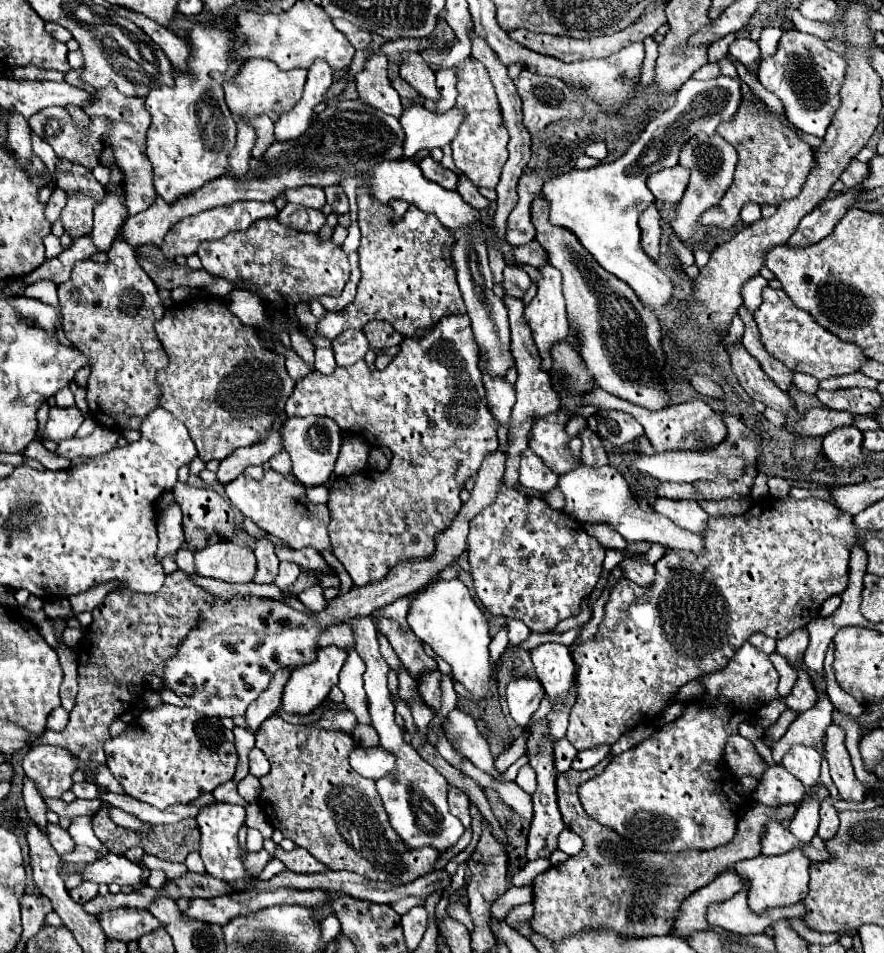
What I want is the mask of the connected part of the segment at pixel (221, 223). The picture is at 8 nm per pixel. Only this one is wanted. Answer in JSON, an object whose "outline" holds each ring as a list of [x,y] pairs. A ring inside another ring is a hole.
{"outline":[[[241,201],[241,203],[231,203],[227,207],[213,207],[209,211],[203,211],[199,215],[193,217],[185,217],[181,221],[177,221],[177,225],[173,225],[169,229],[169,233],[165,235],[163,245],[159,247],[165,255],[165,259],[173,261],[177,255],[193,255],[197,253],[197,247],[201,241],[209,241],[209,239],[221,239],[231,231],[241,231],[251,227],[255,221],[263,219],[263,217],[277,217],[277,207],[273,205],[273,201]]]}

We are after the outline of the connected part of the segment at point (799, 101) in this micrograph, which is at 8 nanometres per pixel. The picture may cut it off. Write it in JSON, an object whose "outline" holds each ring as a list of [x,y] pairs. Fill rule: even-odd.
{"outline":[[[791,29],[783,33],[777,51],[761,61],[757,79],[767,91],[775,93],[781,99],[787,119],[797,129],[815,137],[823,137],[841,105],[839,89],[845,79],[845,71],[847,59],[831,51],[823,39]]]}

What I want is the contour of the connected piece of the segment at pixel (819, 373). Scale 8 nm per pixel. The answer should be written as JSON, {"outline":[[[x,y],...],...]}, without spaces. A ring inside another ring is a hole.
{"outline":[[[771,287],[763,289],[763,303],[753,313],[753,317],[765,349],[773,357],[783,361],[791,371],[801,371],[813,375],[815,379],[827,379],[855,373],[867,361],[867,357],[855,343],[845,343],[837,335],[829,333],[813,319],[813,315],[809,315],[809,311],[795,307],[795,303],[785,295],[785,291],[775,291]]]}

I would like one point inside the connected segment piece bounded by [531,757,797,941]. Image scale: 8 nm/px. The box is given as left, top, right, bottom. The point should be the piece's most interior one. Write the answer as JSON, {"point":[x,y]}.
{"point":[611,883]}

